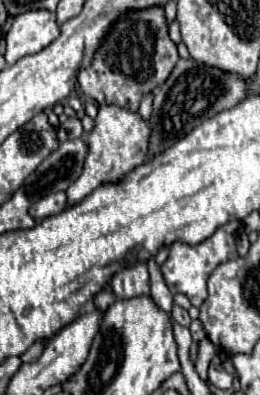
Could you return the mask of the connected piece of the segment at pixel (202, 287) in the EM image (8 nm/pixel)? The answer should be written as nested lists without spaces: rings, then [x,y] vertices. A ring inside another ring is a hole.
[[[236,220],[236,228],[218,228],[210,238],[202,240],[200,244],[196,246],[190,246],[190,244],[184,244],[184,242],[174,242],[170,244],[170,254],[168,254],[168,260],[160,266],[162,270],[162,276],[166,280],[166,286],[170,288],[172,294],[186,294],[192,302],[192,306],[202,306],[202,302],[206,300],[208,296],[208,278],[210,274],[214,272],[214,268],[230,258],[236,256],[236,232],[240,228],[240,220]]]

